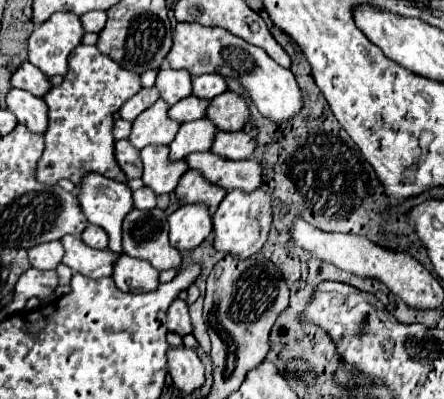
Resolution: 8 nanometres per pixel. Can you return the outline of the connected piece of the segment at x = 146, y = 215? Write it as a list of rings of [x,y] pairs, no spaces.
[[[132,209],[122,225],[122,249],[130,257],[148,261],[158,271],[176,269],[180,251],[168,241],[168,221],[162,209]]]

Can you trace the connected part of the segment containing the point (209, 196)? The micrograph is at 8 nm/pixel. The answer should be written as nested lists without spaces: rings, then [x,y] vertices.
[[[188,169],[184,173],[184,177],[180,177],[178,187],[176,187],[176,197],[180,205],[188,205],[188,203],[202,203],[210,209],[216,209],[220,205],[220,201],[224,199],[226,191],[220,189],[218,185],[208,183],[198,171]]]

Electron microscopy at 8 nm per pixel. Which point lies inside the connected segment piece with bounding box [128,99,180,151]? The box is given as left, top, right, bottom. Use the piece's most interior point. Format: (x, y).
(153, 127)

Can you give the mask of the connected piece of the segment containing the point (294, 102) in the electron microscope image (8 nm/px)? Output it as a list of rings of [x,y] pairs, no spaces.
[[[178,23],[174,29],[174,45],[166,59],[172,69],[192,67],[186,69],[190,75],[220,73],[222,77],[236,77],[248,91],[256,109],[270,121],[288,121],[288,117],[296,117],[296,113],[300,113],[300,109],[304,107],[302,89],[294,73],[276,65],[276,61],[272,61],[264,49],[246,43],[244,39],[228,33],[226,29],[204,27],[200,23]]]

